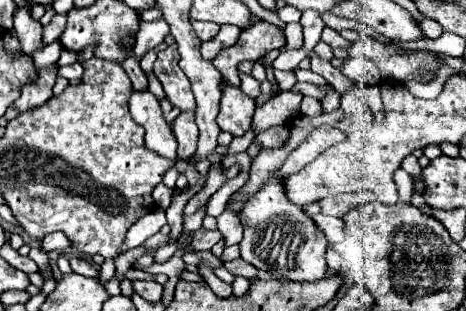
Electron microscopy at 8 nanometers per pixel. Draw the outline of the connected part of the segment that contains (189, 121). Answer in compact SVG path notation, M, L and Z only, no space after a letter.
M181 111L171 123L171 131L179 143L177 155L183 159L191 157L197 149L197 137L199 137L199 129L195 123L195 111Z

